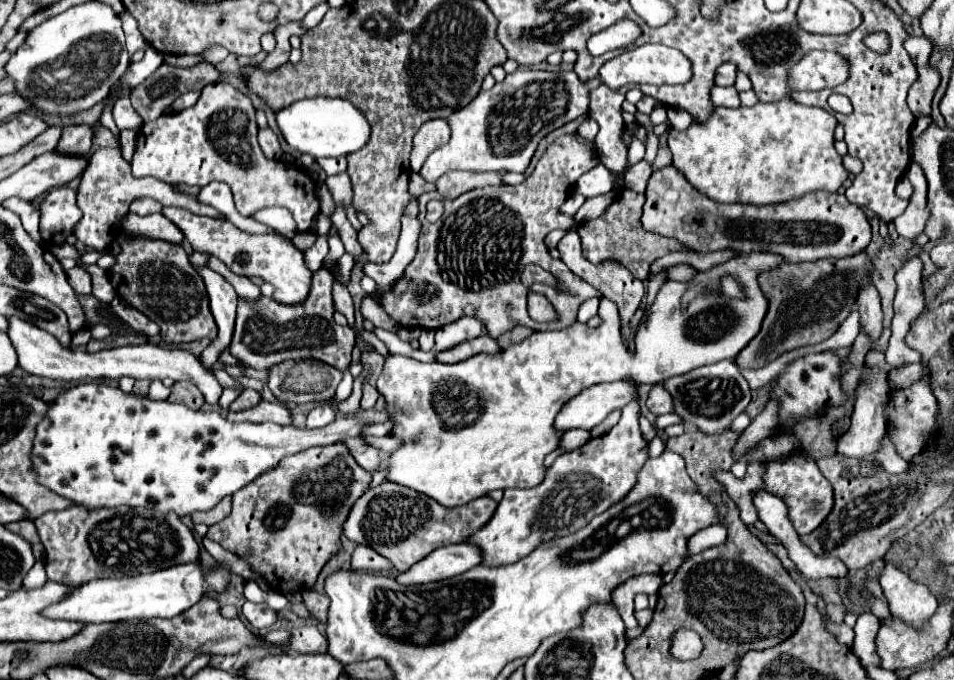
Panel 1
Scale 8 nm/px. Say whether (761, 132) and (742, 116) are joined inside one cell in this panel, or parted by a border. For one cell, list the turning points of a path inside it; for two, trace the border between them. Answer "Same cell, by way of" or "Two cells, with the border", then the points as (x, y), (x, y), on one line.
Same cell, by way of (748, 130)

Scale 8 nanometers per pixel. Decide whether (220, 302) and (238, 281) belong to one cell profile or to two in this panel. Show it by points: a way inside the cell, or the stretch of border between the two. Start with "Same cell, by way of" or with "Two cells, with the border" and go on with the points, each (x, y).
Two cells, with the border (206, 266), (210, 267), (213, 271), (219, 272), (219, 275), (222, 275), (233, 286), (233, 289), (235, 289), (236, 294), (238, 295), (238, 298)

